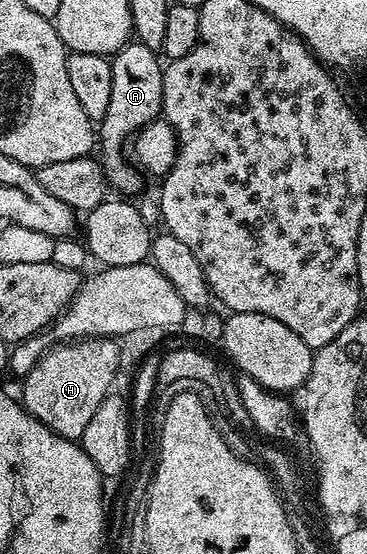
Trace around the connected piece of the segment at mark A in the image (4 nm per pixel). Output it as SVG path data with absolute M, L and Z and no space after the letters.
M133 39L111 57L111 104L107 106L107 115L99 122L99 160L105 169L106 182L112 188L114 185L121 195L133 195L129 193L141 189L142 174L127 160L127 142L137 130L162 116L163 61L157 56L154 50Z

